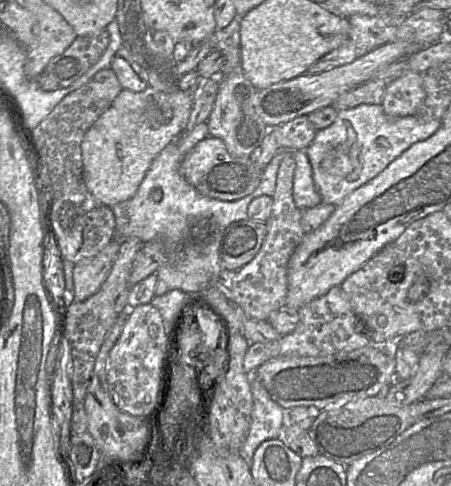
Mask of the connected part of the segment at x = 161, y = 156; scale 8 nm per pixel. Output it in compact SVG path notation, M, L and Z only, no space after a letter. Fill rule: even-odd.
M200 123L191 131L182 132L156 156L136 194L131 199L111 207L115 216L115 237L137 238L143 243L153 239L178 242L196 217L215 219L220 230L226 229L231 223L249 219L248 206L255 199L255 193L235 201L222 201L201 194L180 173L180 166L185 155L208 136L207 123ZM155 190L162 192L159 201L153 198Z

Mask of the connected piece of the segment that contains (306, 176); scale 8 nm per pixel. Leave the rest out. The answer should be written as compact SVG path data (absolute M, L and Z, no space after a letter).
M291 150L296 161L293 181L293 198L301 210L317 206L321 196L313 180L312 166L306 150Z

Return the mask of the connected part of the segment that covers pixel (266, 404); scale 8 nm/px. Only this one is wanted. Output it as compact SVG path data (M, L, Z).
M256 377L250 381L250 387L253 398L251 424L239 451L249 466L257 447L266 440L278 437L286 422L286 412L271 398Z

